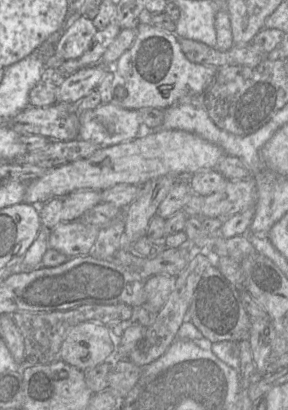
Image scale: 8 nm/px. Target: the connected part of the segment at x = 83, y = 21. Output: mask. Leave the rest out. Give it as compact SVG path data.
M79 16L56 43L54 54L65 60L79 59L97 31L92 19Z

